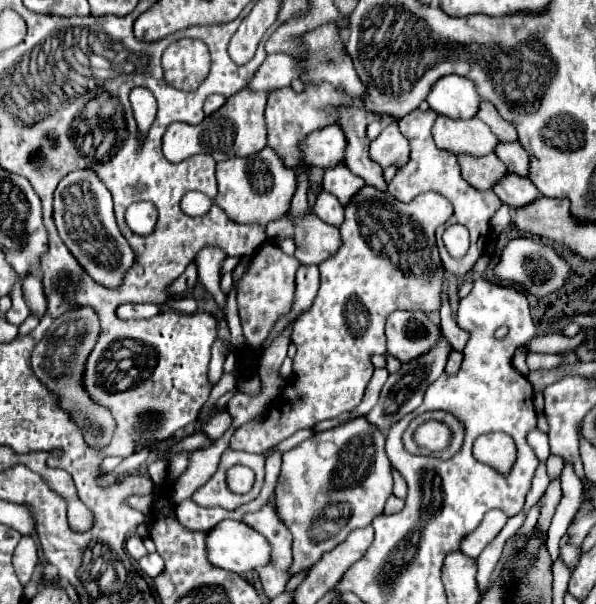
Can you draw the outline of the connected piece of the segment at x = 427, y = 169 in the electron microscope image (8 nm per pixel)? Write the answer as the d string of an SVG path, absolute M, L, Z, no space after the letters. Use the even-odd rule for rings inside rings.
M414 110L410 112L408 116L404 116L398 126L400 126L400 132L408 138L410 142L410 162L406 166L402 166L396 176L392 178L392 182L388 184L388 192L400 200L400 202L408 202L408 198L416 198L420 192L438 192L442 194L444 198L450 200L450 204L454 206L454 214L450 216L450 220L446 224L442 224L438 230L436 230L436 240L438 240L438 252L440 252L440 260L442 260L442 266L446 268L446 272L450 272L452 276L458 276L462 278L464 274L472 268L472 264L482 256L486 244L488 244L488 236L490 236L490 216L502 206L500 198L490 190L490 192L478 192L476 188L470 188L470 184L466 184L466 180L462 178L460 174L460 166L458 166L458 160L452 152L442 152L442 148L438 148L432 140L432 134L430 134L430 128L436 120L436 112L434 110L428 110L428 112L420 112L420 110ZM450 224L462 224L468 228L470 232L470 250L464 258L460 260L454 260L448 256L448 252L444 250L444 244L440 240L440 234L450 226Z

